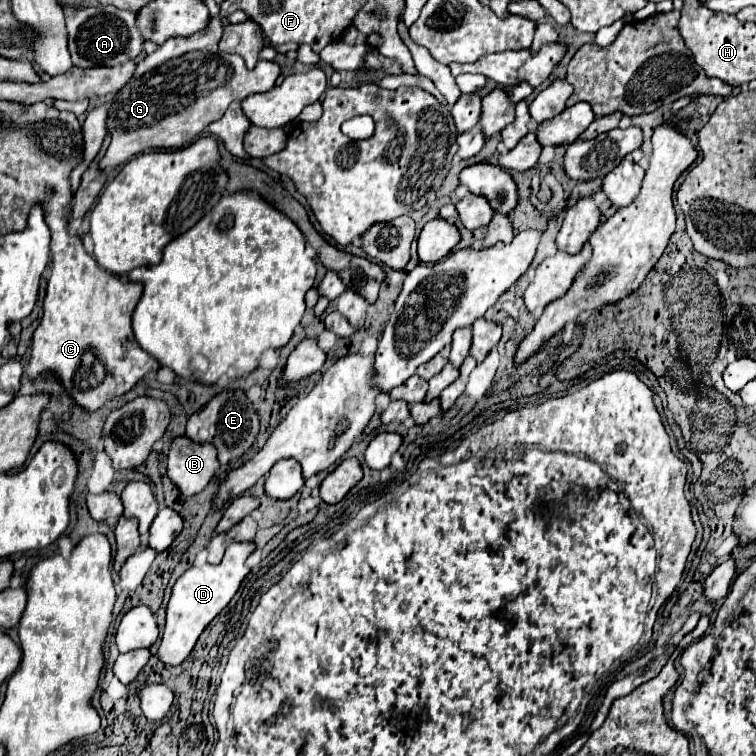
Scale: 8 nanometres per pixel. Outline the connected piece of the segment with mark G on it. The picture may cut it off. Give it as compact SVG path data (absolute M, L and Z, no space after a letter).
M187 52L179 58L173 58L155 70L145 72L143 76L131 78L129 84L125 84L113 98L107 110L107 132L111 134L111 144L105 152L105 156L99 160L101 170L117 168L119 164L127 162L135 154L147 152L147 150L177 150L185 144L191 144L211 122L219 120L227 106L235 100L243 100L249 94L261 94L269 92L275 86L275 80L279 76L279 66L275 62L259 60L255 70L247 70L245 62L237 54L227 52Z

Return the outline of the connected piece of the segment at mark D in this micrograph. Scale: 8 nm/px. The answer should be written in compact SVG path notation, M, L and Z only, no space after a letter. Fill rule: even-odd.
M255 542L233 544L227 548L221 564L191 566L177 578L177 582L173 586L173 594L167 604L167 624L165 624L161 646L157 652L157 656L163 664L175 666L175 664L181 664L189 656L197 638L205 630L205 626L231 602L231 598L239 590L243 578L249 574L249 566L245 564L245 560L253 554L253 550L255 550Z

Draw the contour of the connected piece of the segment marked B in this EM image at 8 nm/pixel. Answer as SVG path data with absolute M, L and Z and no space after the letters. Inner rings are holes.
M187 436L175 438L167 456L167 476L183 496L201 492L219 468L213 444L197 444Z

